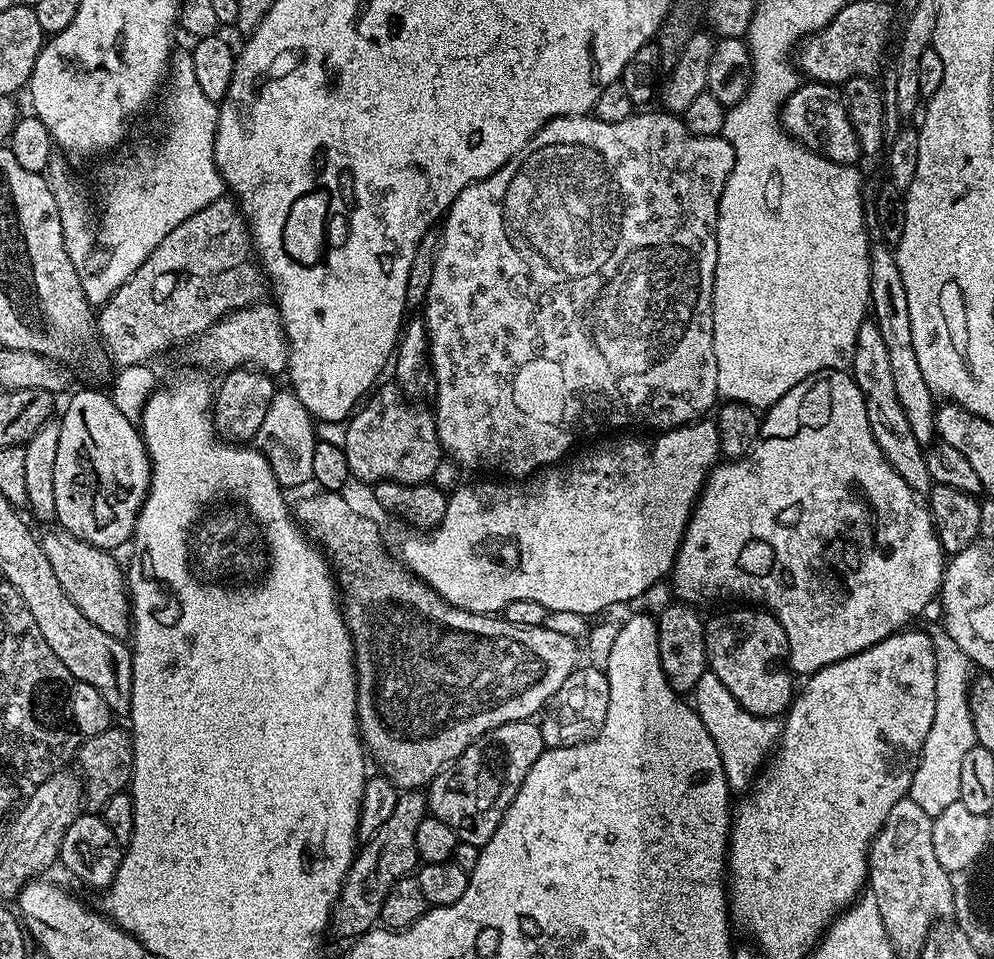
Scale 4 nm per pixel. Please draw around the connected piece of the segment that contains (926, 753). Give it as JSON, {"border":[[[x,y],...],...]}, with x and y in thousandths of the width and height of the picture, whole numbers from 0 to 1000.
{"border":[[[939,658],[937,665],[942,683],[940,753],[936,753],[936,765],[932,765],[932,774],[926,783],[926,794],[922,797],[912,833],[924,836],[924,840],[928,840],[934,851],[941,853],[948,849],[948,845],[952,845],[952,840],[960,840],[965,835],[968,824],[968,790],[972,790],[974,783],[983,774],[974,736],[976,710],[979,708],[975,686],[968,674],[964,674],[964,669],[956,665],[954,659]]]}

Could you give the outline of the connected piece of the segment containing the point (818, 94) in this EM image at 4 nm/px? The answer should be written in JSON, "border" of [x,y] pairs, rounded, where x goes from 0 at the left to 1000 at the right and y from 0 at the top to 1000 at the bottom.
{"border":[[[820,86],[806,87],[793,99],[789,112],[785,114],[785,128],[798,146],[805,147],[816,158],[830,163],[835,169],[860,172],[861,166],[866,166],[865,149],[859,140],[859,131],[855,131],[844,91]]]}

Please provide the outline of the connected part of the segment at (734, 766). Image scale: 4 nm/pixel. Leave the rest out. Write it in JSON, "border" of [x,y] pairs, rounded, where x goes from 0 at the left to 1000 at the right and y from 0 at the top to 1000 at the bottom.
{"border":[[[715,699],[708,700],[706,707],[702,707],[699,726],[698,737],[706,749],[706,757],[710,757],[714,770],[718,770],[718,778],[722,778],[733,823],[752,823],[762,812],[775,785],[782,779],[787,762],[786,752],[776,747],[755,745],[739,730],[734,719],[726,715],[724,708]]]}

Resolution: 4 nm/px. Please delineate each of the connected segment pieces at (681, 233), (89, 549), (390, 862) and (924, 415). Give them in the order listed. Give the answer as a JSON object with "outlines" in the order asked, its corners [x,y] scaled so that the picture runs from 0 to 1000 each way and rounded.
{"outlines":[[[[644,115],[632,121],[626,127],[606,127],[599,120],[563,121],[548,129],[539,137],[539,142],[521,161],[514,163],[497,181],[478,192],[469,194],[465,202],[461,202],[458,211],[451,216],[446,226],[447,243],[441,246],[439,269],[435,272],[435,289],[431,310],[427,312],[425,338],[430,343],[433,384],[439,391],[439,452],[443,458],[443,466],[459,484],[468,488],[496,488],[499,492],[512,492],[515,498],[530,498],[545,488],[558,485],[566,481],[576,470],[575,466],[587,455],[600,455],[611,446],[660,446],[656,448],[671,448],[685,446],[688,442],[695,442],[713,433],[721,420],[720,404],[722,403],[722,382],[718,377],[718,352],[716,351],[716,299],[720,285],[720,224],[726,206],[726,198],[734,186],[734,177],[738,177],[738,156],[734,148],[727,141],[700,142],[688,130],[683,120],[673,119],[667,115]]],[[[65,553],[52,555],[49,559],[39,560],[40,572],[52,587],[54,599],[70,628],[78,632],[78,636],[99,657],[118,665],[125,665],[131,659],[131,627],[127,613],[127,601],[117,589],[112,575],[97,571],[77,559],[70,558]]],[[[406,824],[399,829],[392,853],[388,853],[388,857],[378,863],[378,869],[372,875],[365,877],[354,902],[350,904],[346,923],[342,926],[342,935],[334,946],[333,971],[338,971],[342,976],[362,978],[379,967],[382,950],[392,928],[400,919],[420,908],[419,875],[421,861],[428,851],[429,830],[426,825]]],[[[878,253],[874,258],[876,269],[874,309],[877,330],[887,349],[894,370],[895,387],[898,390],[899,407],[903,419],[910,429],[915,448],[927,465],[939,462],[942,455],[942,418],[938,413],[939,406],[928,393],[923,369],[919,365],[919,344],[915,343],[914,316],[911,315],[910,299],[907,298],[906,284],[901,275],[900,264],[889,253]]]]}

